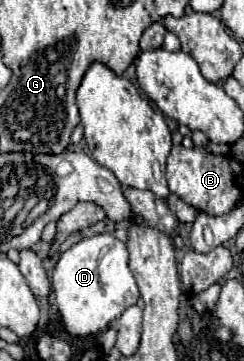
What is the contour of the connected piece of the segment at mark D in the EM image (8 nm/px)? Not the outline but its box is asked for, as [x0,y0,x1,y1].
[53,233,139,335]

